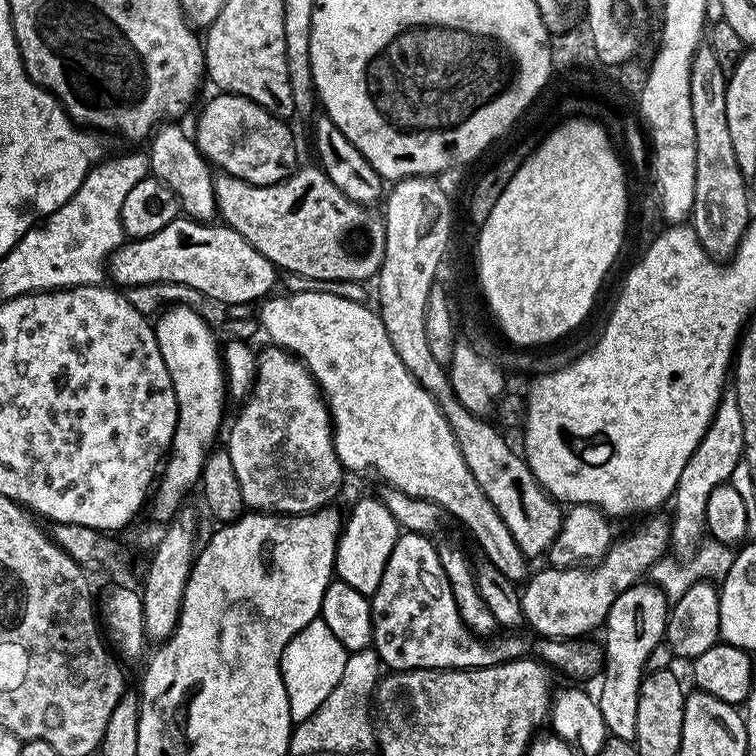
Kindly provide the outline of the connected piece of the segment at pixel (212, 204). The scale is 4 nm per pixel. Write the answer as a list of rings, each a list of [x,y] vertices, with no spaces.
[[[165,122],[152,133],[150,143],[147,145],[149,148],[146,148],[151,175],[161,180],[166,186],[170,186],[170,190],[174,190],[180,203],[181,213],[185,217],[201,222],[215,221],[218,211],[213,169],[200,153],[195,139],[189,133],[187,136],[178,125],[179,123],[176,122]]]

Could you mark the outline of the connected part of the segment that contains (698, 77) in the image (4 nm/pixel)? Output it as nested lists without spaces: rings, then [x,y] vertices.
[[[701,46],[697,49],[696,54],[692,60],[692,69],[690,70],[690,103],[691,103],[691,109],[693,111],[693,120],[694,120],[694,133],[695,133],[695,159],[694,159],[694,166],[697,167],[697,170],[694,171],[694,200],[693,200],[693,206],[691,210],[690,215],[690,226],[694,230],[694,234],[698,238],[698,242],[705,248],[706,251],[708,251],[713,258],[731,258],[736,253],[736,247],[740,245],[741,238],[744,237],[744,231],[748,228],[748,222],[750,219],[750,213],[748,213],[748,188],[746,185],[746,177],[742,174],[742,170],[738,170],[738,158],[734,158],[734,145],[732,143],[732,140],[730,138],[730,126],[726,126],[726,100],[724,98],[724,86],[726,83],[726,72],[725,69],[721,68],[720,63],[718,62],[718,58],[714,58],[714,54],[712,53],[711,48],[707,46]]]

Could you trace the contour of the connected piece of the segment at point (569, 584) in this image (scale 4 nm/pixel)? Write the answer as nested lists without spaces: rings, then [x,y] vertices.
[[[664,514],[645,515],[633,532],[626,533],[621,540],[620,537],[613,539],[608,553],[591,566],[544,566],[536,577],[533,575],[523,585],[520,601],[524,611],[524,624],[532,627],[537,632],[537,637],[550,640],[574,640],[592,634],[588,632],[595,628],[597,631],[607,620],[610,606],[614,606],[618,594],[641,583],[654,564],[665,559],[672,542],[672,526],[667,515],[660,515]]]

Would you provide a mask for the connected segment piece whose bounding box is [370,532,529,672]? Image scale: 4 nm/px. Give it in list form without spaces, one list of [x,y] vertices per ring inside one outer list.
[[[401,533],[383,571],[379,589],[372,601],[372,640],[381,665],[389,671],[416,669],[490,668],[523,659],[529,652],[527,642],[518,632],[506,632],[495,639],[494,648],[485,648],[462,622],[442,568],[440,553],[429,535]]]

